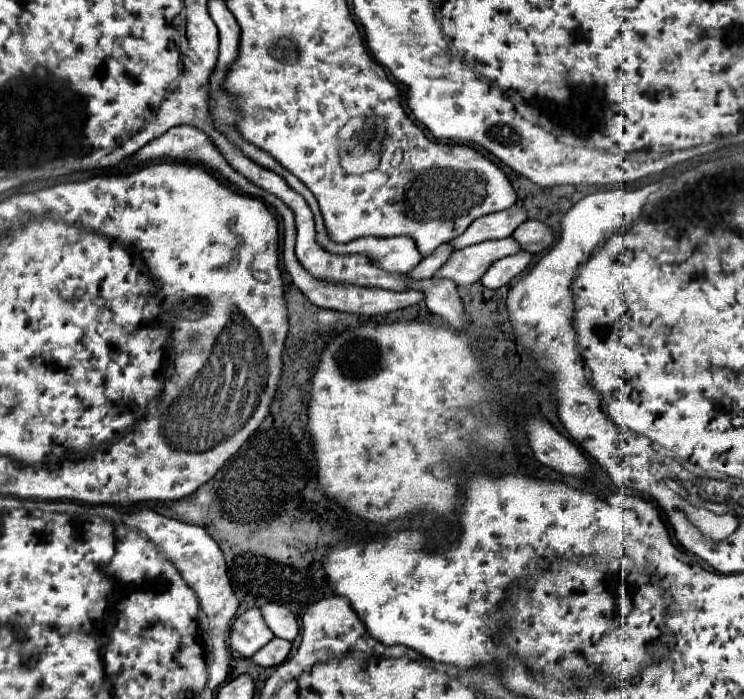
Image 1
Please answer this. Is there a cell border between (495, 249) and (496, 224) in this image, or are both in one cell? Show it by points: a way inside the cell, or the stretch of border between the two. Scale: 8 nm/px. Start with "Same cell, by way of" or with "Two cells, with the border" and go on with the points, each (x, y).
Two cells, with the border (455, 251), (462, 250), (462, 248), (467, 248), (468, 246), (475, 246), (476, 244), (480, 244), (480, 242), (487, 242), (490, 240), (511, 237)

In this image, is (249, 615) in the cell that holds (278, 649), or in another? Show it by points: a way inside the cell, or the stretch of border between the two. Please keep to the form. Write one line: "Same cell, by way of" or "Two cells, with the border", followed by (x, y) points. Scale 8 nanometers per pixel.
Two cells, with the border (249, 661), (260, 648), (266, 646), (275, 637)

